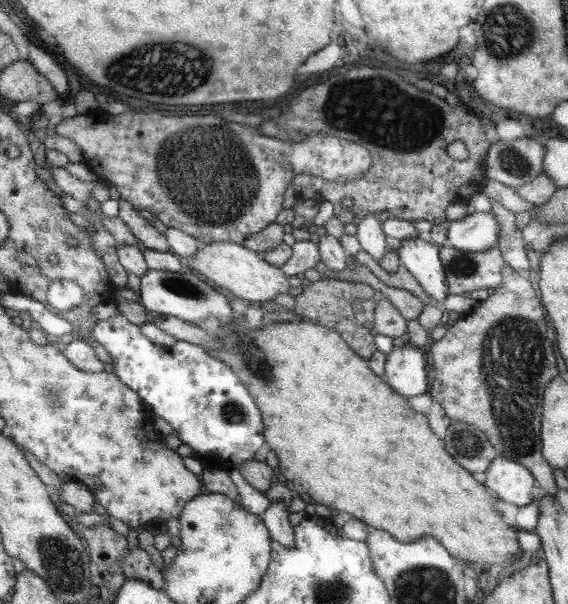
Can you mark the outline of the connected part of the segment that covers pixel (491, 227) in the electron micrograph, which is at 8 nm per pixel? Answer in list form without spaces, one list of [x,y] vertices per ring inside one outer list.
[[[476,211],[449,222],[447,238],[456,250],[481,253],[497,246],[497,218],[493,212]]]

